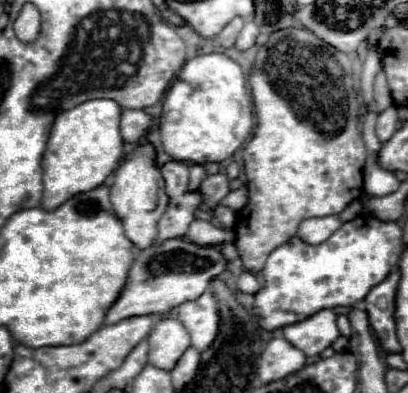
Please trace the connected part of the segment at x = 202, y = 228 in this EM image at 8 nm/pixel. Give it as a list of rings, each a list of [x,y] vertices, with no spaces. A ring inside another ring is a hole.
[[[194,220],[190,226],[188,226],[188,232],[186,232],[186,238],[194,244],[224,244],[228,240],[228,234],[234,234],[234,230],[230,228],[218,228],[214,226],[212,222],[206,222],[206,220]]]

